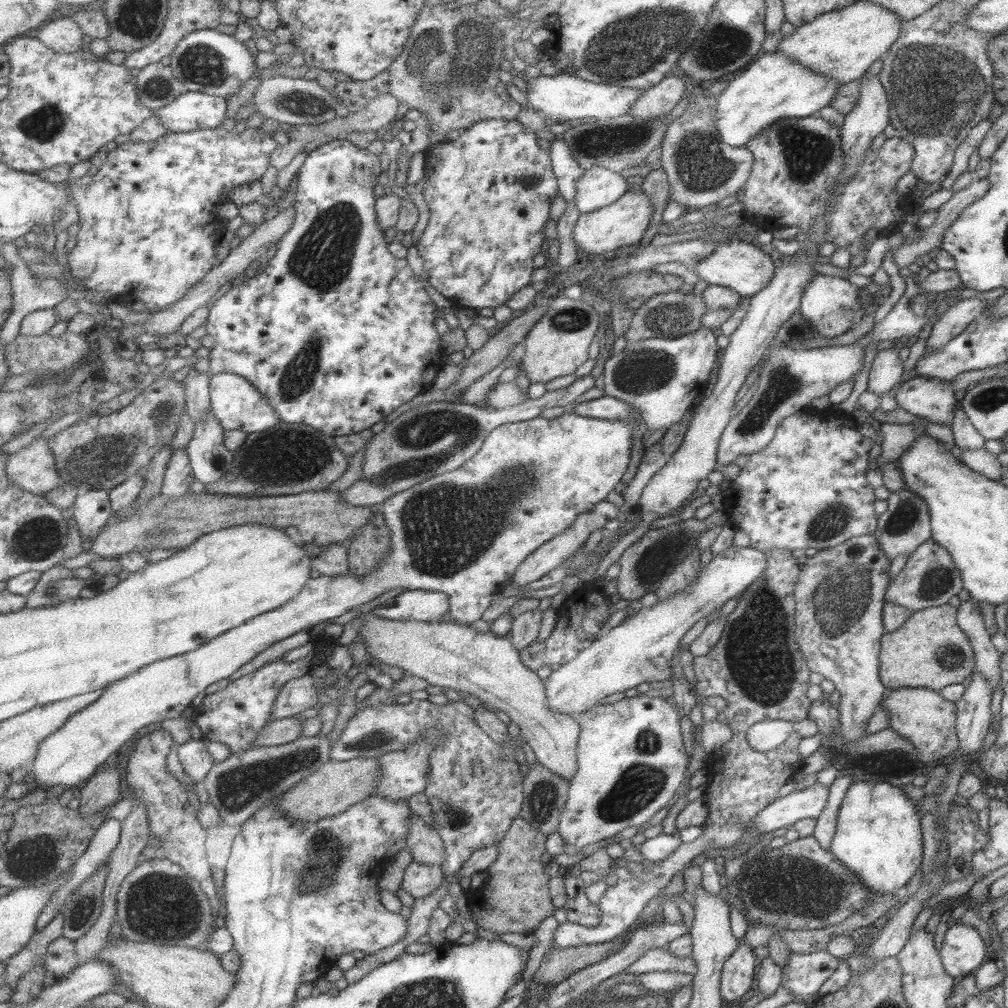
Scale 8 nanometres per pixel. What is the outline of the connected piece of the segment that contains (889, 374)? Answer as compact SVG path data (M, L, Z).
M893 348L876 353L868 371L866 390L876 396L885 394L900 382L903 374L903 361L898 358Z

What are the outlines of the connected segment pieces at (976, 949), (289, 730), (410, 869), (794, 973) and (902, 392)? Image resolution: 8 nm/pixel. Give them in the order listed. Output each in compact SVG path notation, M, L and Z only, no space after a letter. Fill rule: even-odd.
M955 923L945 930L939 956L944 972L954 980L971 978L985 960L985 941L975 927Z
M292 717L271 721L261 732L254 747L276 746L294 742L294 740L303 737L302 721Z
M413 860L408 864L401 887L415 899L427 898L445 882L444 865L427 865Z
M827 951L791 953L787 963L780 968L780 986L793 994L795 1001L817 993L835 971L838 958Z
M916 376L896 387L896 406L928 422L951 424L959 395L949 381Z

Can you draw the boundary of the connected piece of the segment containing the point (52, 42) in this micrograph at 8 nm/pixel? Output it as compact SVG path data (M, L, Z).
M56 16L49 23L36 30L32 35L47 44L55 52L73 54L85 50L83 44L83 29L73 16Z

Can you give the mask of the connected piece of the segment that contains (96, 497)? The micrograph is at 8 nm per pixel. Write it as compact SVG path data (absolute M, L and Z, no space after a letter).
M93 490L77 496L73 516L84 543L99 535L107 521L116 514L111 506L110 490Z

